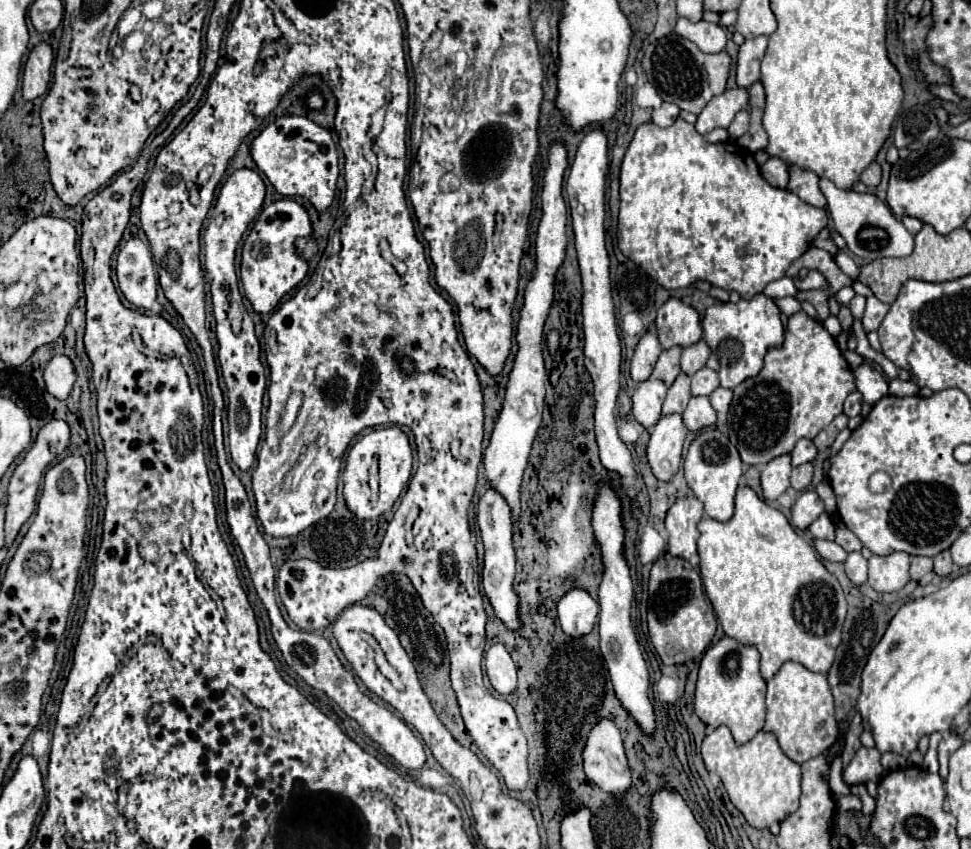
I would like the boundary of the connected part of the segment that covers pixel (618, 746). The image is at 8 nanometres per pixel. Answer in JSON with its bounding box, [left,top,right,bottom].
[583,719,631,795]

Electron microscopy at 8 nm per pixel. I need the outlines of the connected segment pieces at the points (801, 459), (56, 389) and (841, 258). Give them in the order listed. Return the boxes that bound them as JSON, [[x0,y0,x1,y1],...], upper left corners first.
[[791,439,817,467],[45,355,75,399],[835,253,859,279]]

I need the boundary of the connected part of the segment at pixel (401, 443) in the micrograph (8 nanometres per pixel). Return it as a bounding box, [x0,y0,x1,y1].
[343,427,411,519]

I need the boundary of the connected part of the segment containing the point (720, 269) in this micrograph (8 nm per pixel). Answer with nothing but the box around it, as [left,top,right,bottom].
[617,117,829,299]

